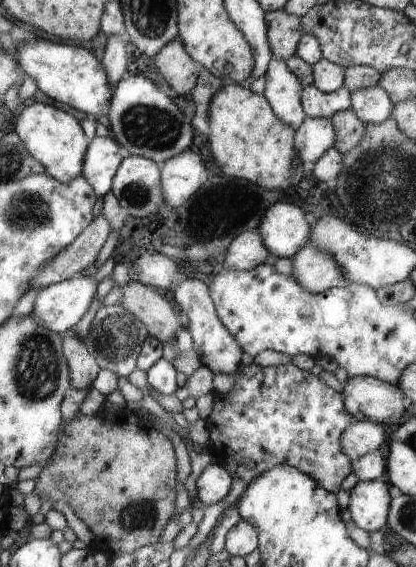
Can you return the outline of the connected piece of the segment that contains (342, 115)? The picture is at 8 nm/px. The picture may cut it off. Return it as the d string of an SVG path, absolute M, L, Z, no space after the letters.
M352 107L337 111L329 119L335 131L334 147L342 154L351 152L364 138L367 125L356 115Z

